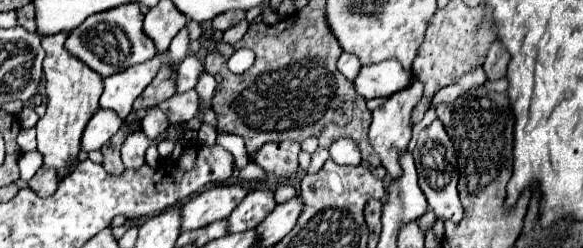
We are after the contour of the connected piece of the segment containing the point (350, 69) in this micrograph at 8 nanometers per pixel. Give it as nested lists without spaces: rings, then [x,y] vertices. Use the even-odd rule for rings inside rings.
[[[343,52],[341,58],[339,58],[339,62],[337,62],[337,68],[339,68],[339,72],[341,72],[347,80],[355,80],[355,76],[357,76],[359,70],[361,70],[361,62],[359,62],[359,58],[357,58],[355,54]]]

